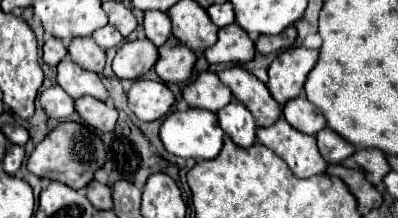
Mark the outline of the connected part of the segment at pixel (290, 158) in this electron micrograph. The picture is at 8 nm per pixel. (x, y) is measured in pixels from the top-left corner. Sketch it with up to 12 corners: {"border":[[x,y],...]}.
{"border":[[283,117],[259,127],[257,141],[279,155],[297,177],[329,167],[315,137]]}

